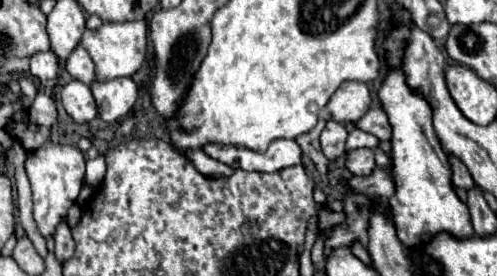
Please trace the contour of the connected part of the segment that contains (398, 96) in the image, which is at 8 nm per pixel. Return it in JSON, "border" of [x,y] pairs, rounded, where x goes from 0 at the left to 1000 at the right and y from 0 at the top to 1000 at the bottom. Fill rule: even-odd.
{"border":[[[791,80],[787,123],[775,145],[787,261],[779,268],[763,326],[763,362],[791,464],[787,572],[791,572],[791,630],[799,688],[783,717],[787,790],[811,891],[819,906],[831,906],[835,891],[859,877],[867,855],[883,841],[903,841],[915,862],[944,862],[952,848],[952,819],[940,746],[920,717],[911,688],[899,558],[887,536],[887,514],[867,449],[867,391],[851,355],[831,341],[831,326],[819,312],[811,283],[807,254],[811,152],[819,152],[819,80],[803,80],[803,94],[795,94]]]}

